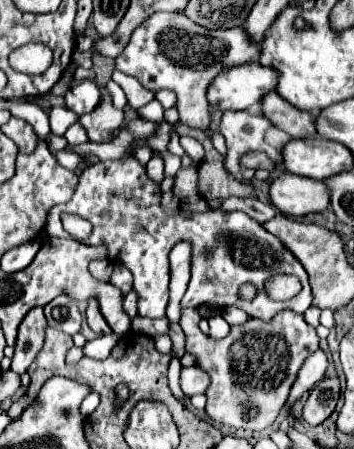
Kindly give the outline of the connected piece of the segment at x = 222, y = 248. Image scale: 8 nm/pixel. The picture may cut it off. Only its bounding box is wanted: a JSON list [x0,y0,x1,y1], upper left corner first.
[46,161,312,321]

